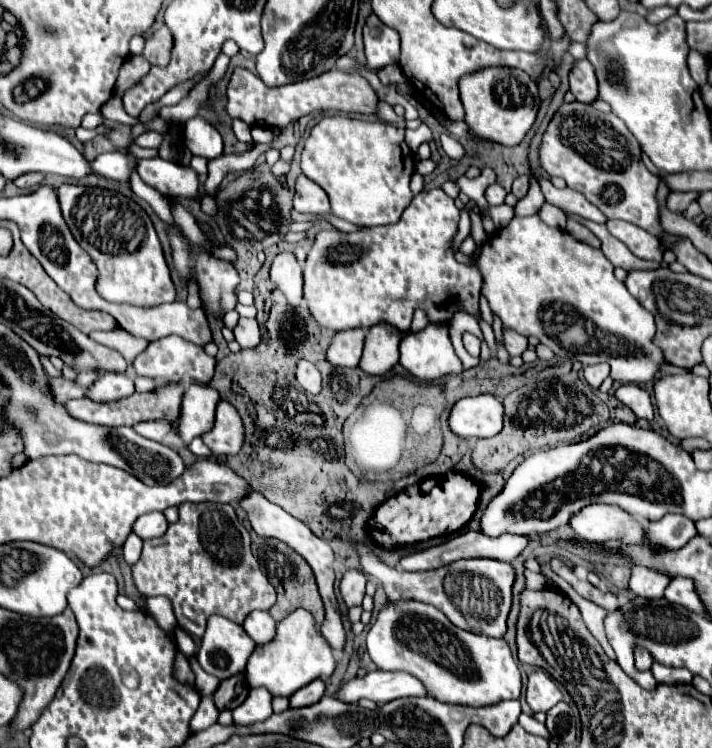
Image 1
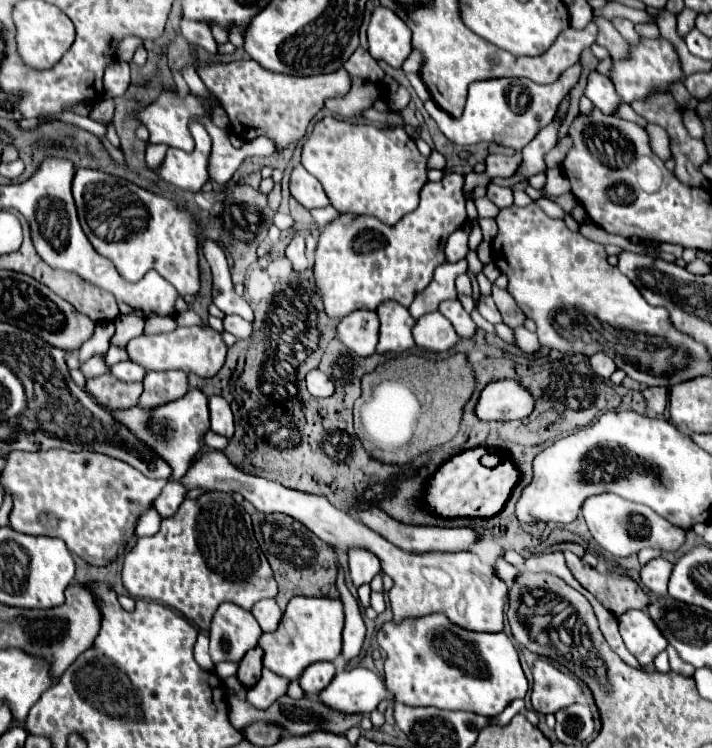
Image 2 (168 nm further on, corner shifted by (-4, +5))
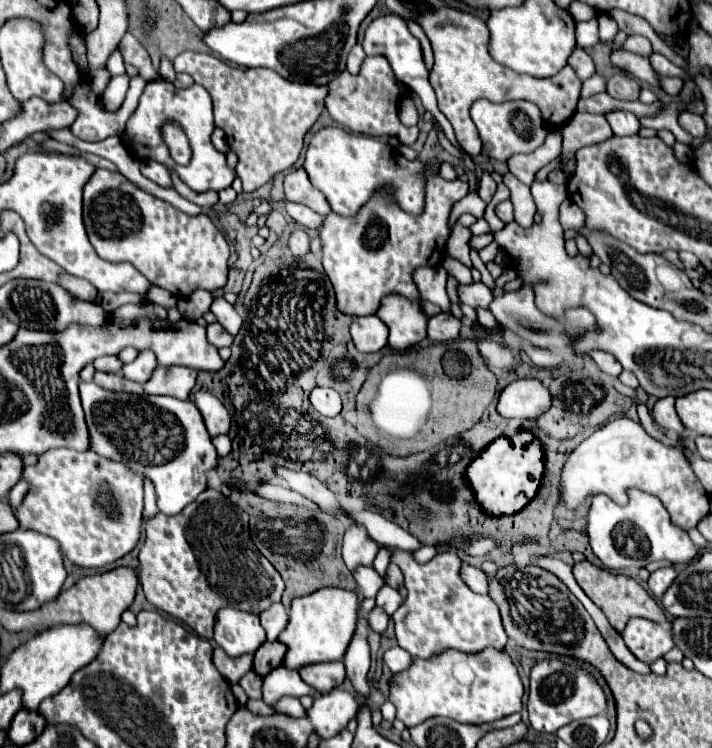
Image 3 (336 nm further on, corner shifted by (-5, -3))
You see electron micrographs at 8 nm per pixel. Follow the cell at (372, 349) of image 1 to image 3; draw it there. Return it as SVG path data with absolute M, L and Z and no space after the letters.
M397 293L385 295L377 311L381 321L389 327L389 345L393 349L407 349L427 337L427 315L421 301L399 297Z

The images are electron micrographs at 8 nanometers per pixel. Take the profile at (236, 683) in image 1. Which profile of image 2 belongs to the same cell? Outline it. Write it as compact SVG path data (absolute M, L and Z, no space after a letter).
M256 647L256 649L250 649L240 661L236 677L244 687L250 689L260 679L260 673L262 673L262 651Z

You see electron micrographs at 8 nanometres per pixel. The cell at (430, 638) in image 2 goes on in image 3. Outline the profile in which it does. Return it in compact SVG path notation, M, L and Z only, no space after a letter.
M447 649L429 661L413 659L407 671L393 677L395 685L391 687L389 699L397 707L397 719L403 721L407 729L431 717L449 717L459 723L481 725L521 711L523 683L505 651L485 649L471 655Z

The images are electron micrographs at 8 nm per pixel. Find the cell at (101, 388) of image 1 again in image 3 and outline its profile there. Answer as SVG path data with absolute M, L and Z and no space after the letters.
M141 351L133 363L123 365L123 375L131 381L145 383L145 381L149 381L155 367L157 367L157 357L153 357L153 353L149 353L149 351Z

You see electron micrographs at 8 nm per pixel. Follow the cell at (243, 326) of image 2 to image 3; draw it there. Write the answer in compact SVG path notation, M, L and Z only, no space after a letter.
M211 323L207 325L207 341L217 349L221 349L221 347L231 347L233 337L219 323Z

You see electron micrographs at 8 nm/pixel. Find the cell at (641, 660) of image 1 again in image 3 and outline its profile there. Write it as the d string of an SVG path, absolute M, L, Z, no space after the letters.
M631 619L623 631L623 639L629 651L645 663L653 663L673 647L671 631L647 619Z

